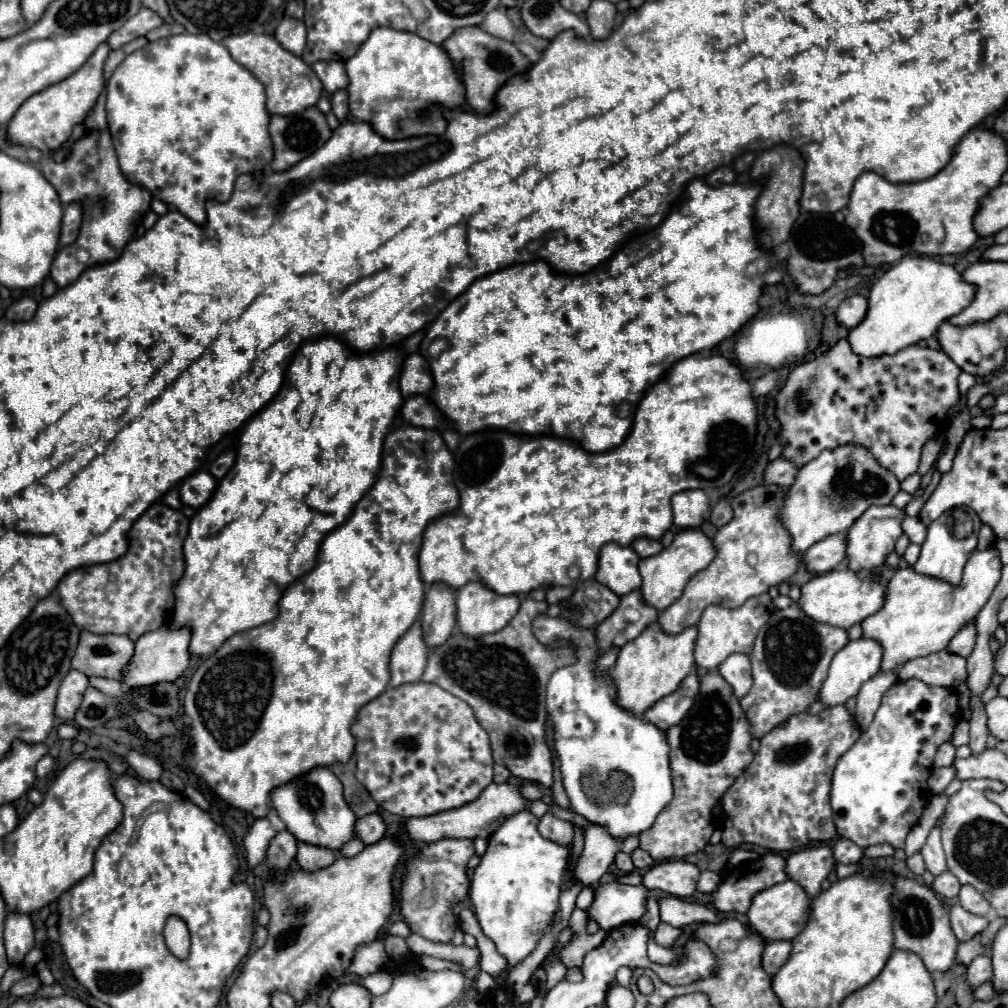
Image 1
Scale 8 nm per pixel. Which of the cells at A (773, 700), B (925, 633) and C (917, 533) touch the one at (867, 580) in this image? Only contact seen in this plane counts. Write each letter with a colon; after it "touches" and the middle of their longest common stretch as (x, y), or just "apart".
A: touches (818, 622)
B: touches (881, 605)
C: apart

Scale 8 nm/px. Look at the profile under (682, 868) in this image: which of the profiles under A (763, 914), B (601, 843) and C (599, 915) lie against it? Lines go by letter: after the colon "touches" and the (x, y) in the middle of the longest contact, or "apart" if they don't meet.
A: apart
B: apart
C: touches (645, 886)

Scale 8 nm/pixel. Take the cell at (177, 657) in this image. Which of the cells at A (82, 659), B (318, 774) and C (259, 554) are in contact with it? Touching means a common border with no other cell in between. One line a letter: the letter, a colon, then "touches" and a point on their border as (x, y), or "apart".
A: touches (128, 660)
B: apart
C: touches (190, 635)

